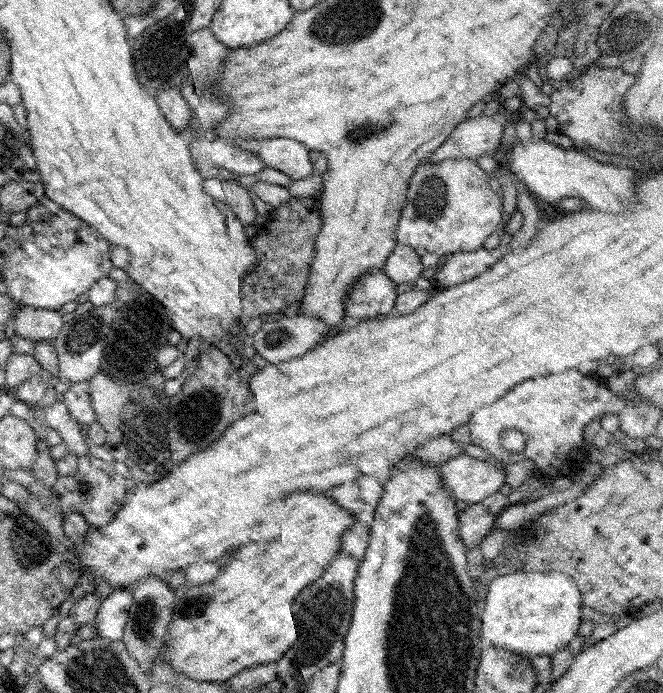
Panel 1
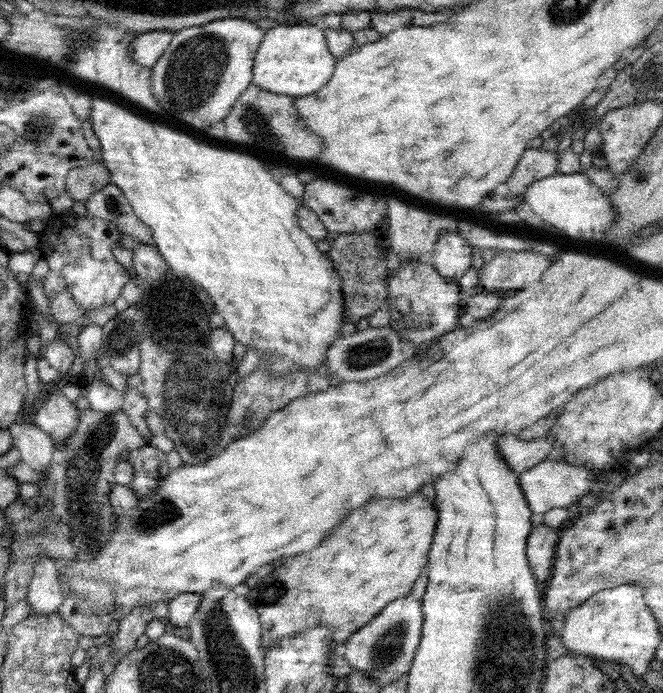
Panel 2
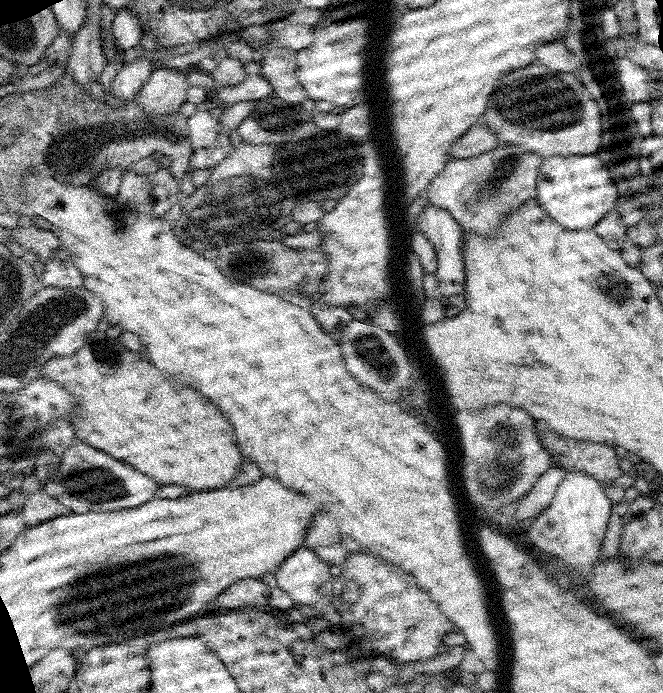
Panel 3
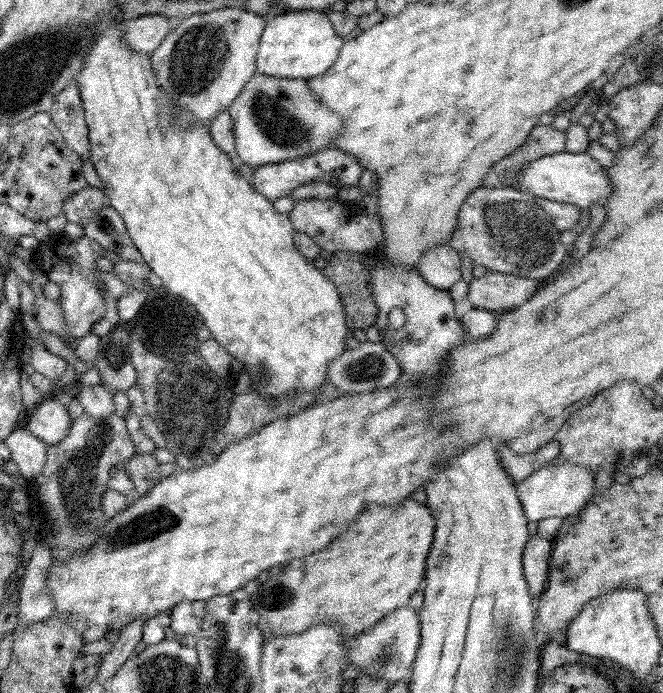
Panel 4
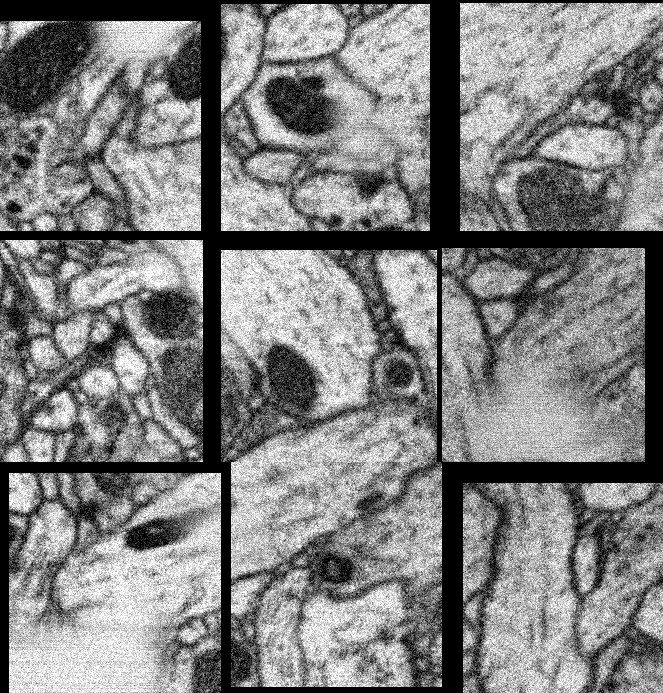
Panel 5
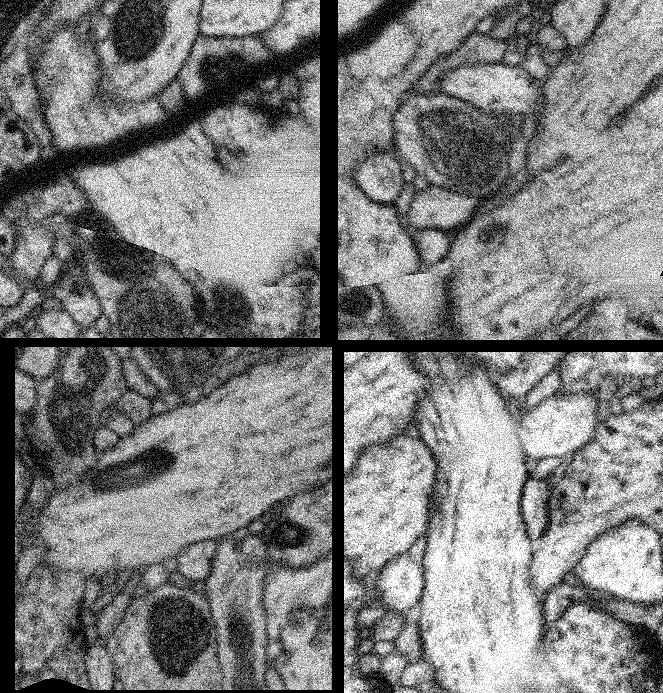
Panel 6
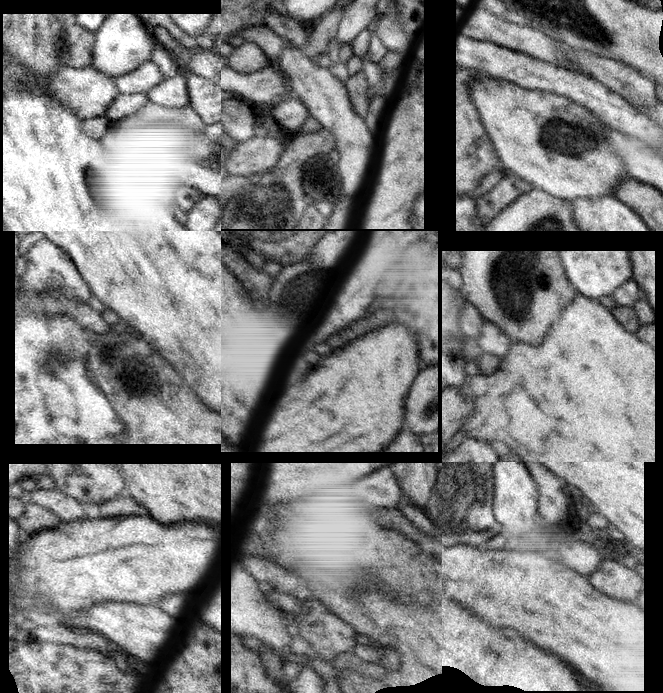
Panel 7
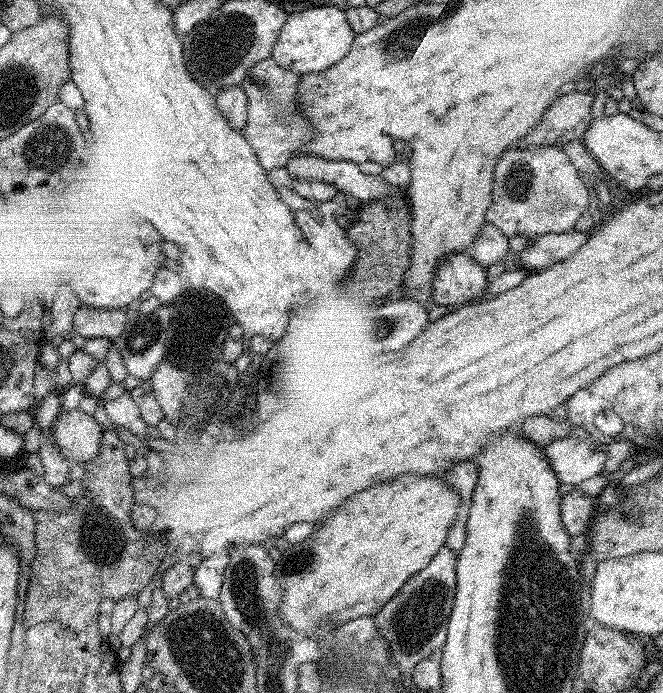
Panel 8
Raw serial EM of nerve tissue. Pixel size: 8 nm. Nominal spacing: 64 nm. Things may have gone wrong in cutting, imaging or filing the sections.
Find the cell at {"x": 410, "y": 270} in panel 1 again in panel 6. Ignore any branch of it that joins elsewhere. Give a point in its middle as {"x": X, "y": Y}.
{"x": 380, "y": 177}

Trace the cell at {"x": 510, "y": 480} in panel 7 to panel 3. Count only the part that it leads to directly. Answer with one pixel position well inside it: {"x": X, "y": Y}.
{"x": 572, "y": 526}

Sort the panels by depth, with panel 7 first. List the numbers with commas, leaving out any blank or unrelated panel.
7, 5, 6, 4, 2, 3, 8, 1

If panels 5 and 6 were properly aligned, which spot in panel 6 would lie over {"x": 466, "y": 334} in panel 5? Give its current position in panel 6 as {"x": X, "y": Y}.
{"x": 405, "y": 265}

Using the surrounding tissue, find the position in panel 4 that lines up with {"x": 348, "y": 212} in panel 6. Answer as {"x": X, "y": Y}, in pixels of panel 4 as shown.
{"x": 402, "y": 292}

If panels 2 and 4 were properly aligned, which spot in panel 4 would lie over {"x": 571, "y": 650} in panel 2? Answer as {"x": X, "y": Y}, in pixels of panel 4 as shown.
{"x": 569, "y": 655}

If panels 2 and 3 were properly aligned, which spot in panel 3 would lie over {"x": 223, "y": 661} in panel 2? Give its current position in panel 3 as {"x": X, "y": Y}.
{"x": 27, "y": 335}

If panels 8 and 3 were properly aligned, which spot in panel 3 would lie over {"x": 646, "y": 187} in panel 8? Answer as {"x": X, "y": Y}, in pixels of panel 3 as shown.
{"x": 541, "y": 557}

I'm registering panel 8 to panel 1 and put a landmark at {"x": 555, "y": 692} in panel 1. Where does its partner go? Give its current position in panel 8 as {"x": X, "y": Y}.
{"x": 662, "y": 671}

